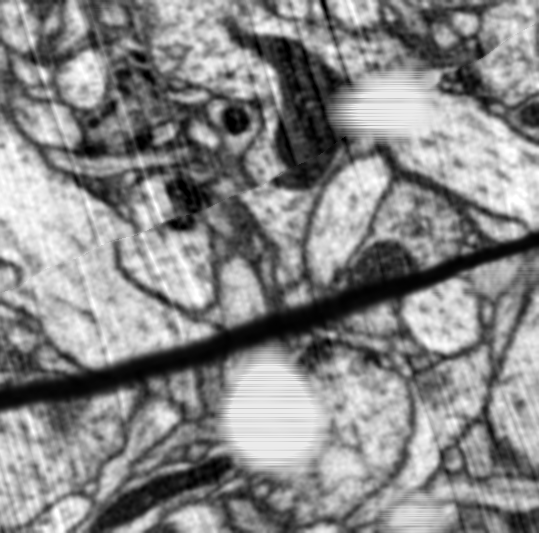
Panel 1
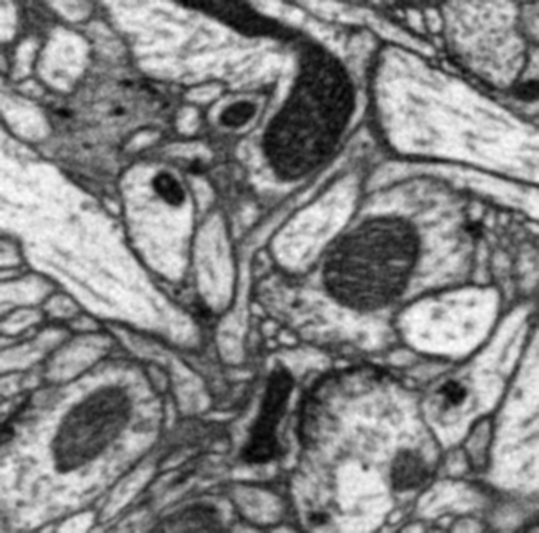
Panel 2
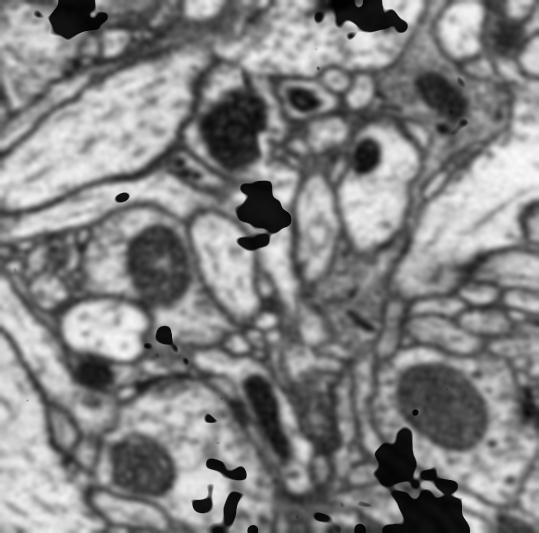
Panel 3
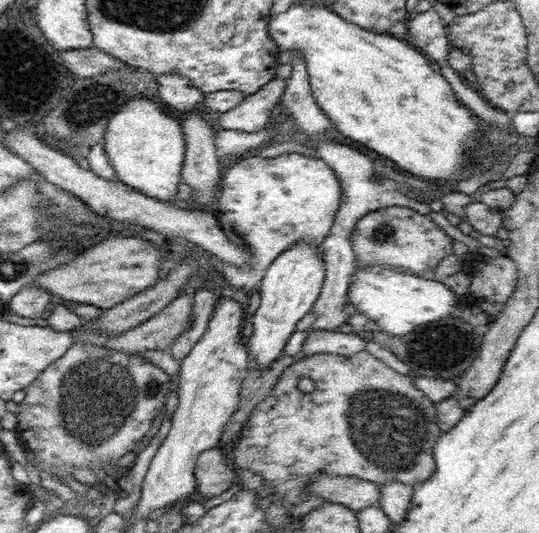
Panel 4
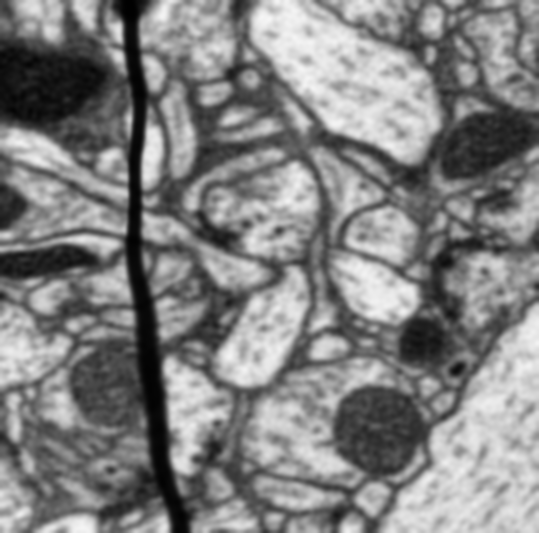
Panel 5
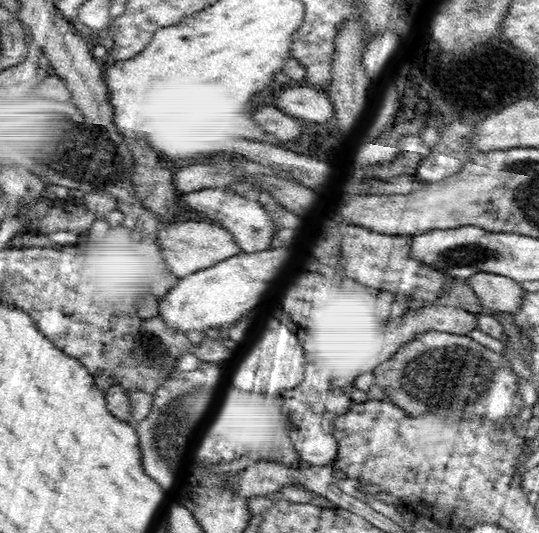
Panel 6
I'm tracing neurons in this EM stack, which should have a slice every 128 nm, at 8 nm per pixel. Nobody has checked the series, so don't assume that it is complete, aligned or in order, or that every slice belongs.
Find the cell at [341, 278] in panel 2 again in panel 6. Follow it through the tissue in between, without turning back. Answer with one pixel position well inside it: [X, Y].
[188, 245]

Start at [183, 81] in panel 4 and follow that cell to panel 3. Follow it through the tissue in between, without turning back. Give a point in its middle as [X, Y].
[364, 85]

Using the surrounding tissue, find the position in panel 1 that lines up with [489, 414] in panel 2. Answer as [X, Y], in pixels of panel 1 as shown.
[476, 407]

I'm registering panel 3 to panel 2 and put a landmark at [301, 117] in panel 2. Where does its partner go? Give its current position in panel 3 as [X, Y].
[244, 131]

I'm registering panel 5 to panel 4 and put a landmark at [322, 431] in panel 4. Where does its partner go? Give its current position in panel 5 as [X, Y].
[317, 442]

